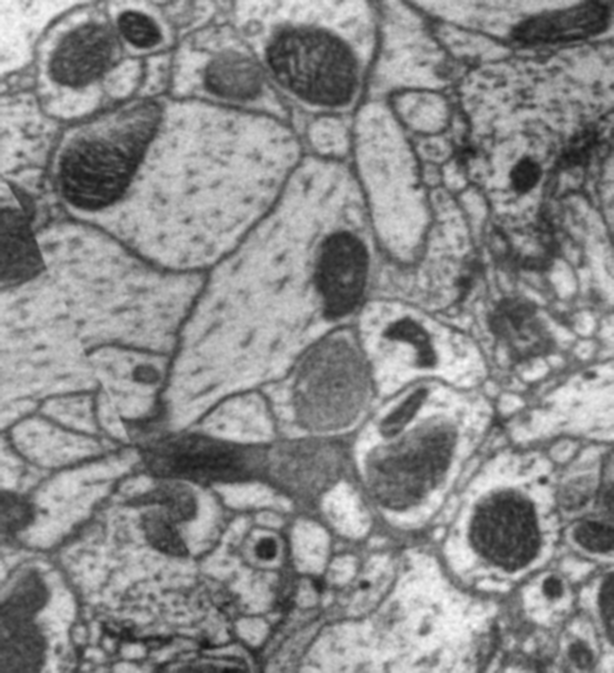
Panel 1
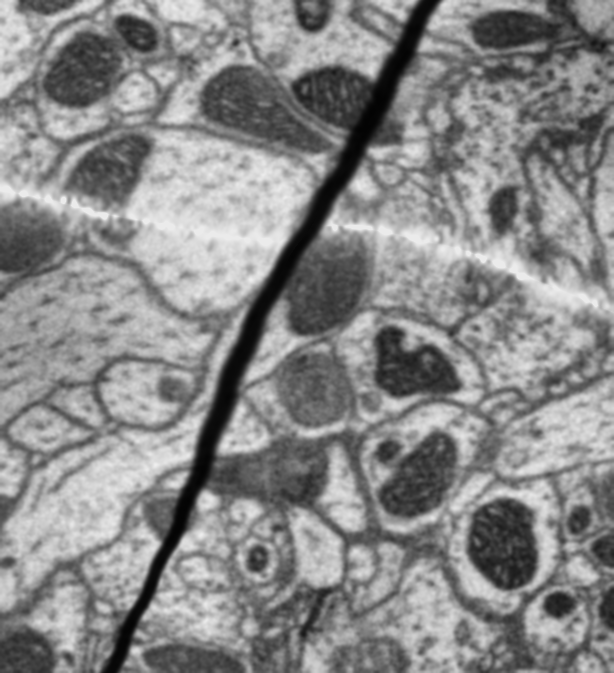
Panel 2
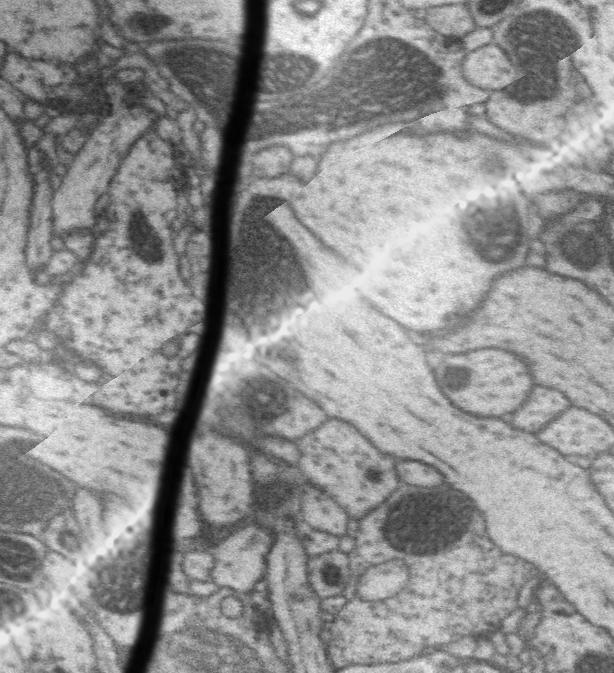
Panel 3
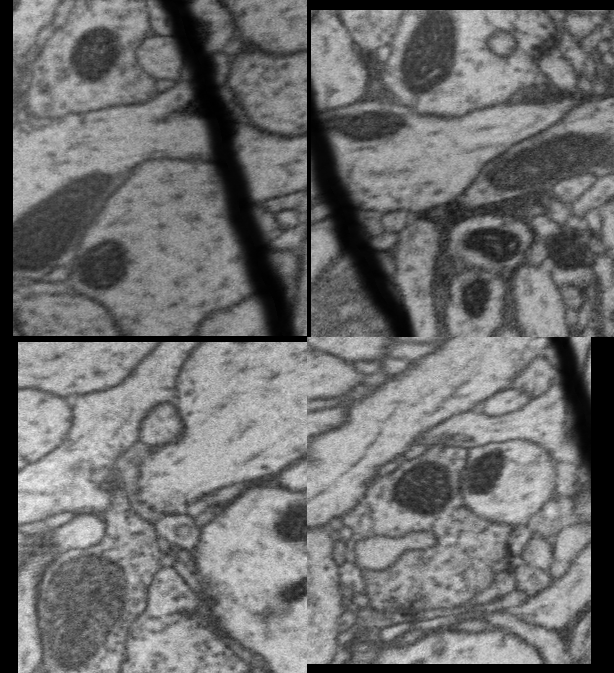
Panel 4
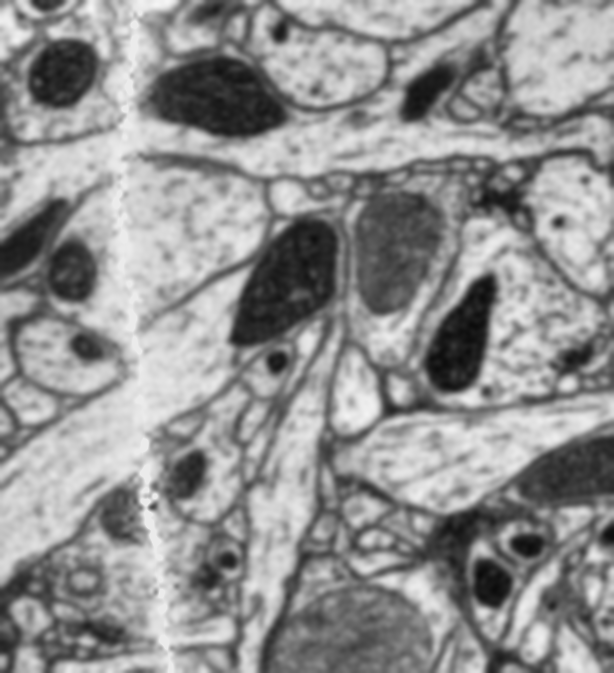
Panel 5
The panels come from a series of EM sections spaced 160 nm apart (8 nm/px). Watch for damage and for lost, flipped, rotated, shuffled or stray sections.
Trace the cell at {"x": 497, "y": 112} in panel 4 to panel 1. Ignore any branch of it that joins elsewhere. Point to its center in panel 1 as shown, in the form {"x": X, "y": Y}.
{"x": 610, "y": 402}

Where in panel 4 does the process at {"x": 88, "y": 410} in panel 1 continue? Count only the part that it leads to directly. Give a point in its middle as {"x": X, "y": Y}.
{"x": 320, "y": 376}

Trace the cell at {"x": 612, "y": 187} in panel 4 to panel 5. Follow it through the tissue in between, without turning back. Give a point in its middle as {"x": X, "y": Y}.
{"x": 527, "y": 610}

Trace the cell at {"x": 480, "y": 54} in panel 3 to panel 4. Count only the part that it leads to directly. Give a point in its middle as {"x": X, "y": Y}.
{"x": 163, "y": 56}

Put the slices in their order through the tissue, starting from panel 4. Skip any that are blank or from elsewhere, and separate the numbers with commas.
4, 5, 3, 2, 1

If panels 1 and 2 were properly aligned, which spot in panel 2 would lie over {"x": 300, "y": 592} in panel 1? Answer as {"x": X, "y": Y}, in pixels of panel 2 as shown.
{"x": 312, "y": 606}

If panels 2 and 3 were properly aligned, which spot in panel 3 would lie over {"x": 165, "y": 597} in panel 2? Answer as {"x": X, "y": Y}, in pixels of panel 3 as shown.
{"x": 411, "y": 613}

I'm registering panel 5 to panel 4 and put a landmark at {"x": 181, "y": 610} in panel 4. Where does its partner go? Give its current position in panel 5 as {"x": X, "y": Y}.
{"x": 484, "y": 254}

